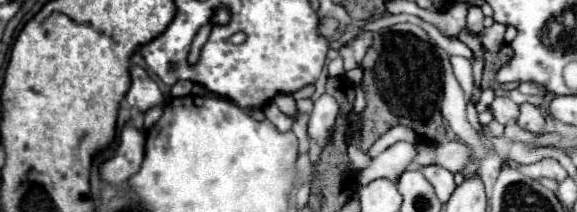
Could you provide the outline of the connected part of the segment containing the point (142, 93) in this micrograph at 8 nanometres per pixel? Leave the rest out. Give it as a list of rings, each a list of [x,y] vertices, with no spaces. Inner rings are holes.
[[[139,65],[131,67],[131,87],[125,95],[129,107],[135,107],[137,111],[145,113],[147,109],[159,105],[163,101],[163,93],[159,91],[157,83],[141,69]]]

